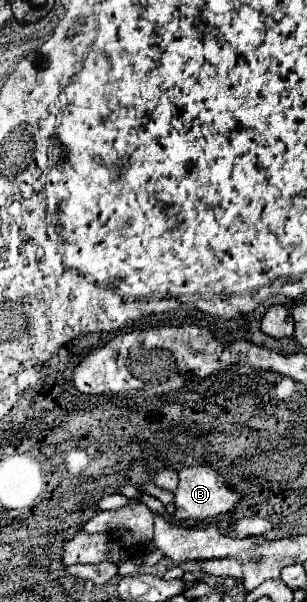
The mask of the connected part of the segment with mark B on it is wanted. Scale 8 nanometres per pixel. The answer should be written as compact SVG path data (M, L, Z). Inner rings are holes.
M198 461L194 465L188 465L188 467L178 467L178 487L174 491L174 505L176 505L176 511L174 511L174 519L176 521L204 521L204 519L214 519L222 513L228 513L234 509L234 505L238 503L240 495L236 491L232 491L226 481L206 463Z

